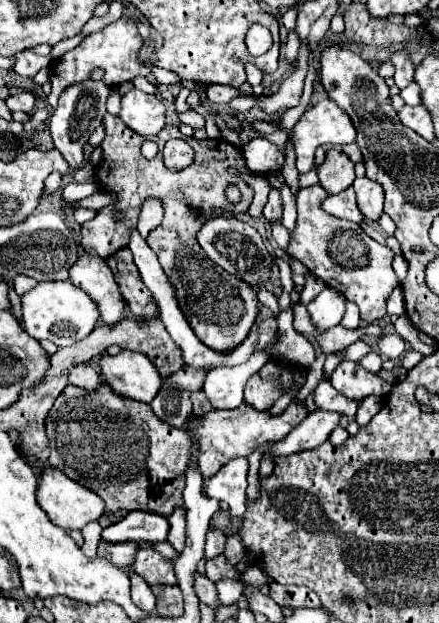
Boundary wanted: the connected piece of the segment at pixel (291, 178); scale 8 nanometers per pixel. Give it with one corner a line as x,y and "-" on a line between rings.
288,153
286,163
282,167
282,175
284,175
284,179
286,179
286,183
288,183
290,191
292,191
292,197
298,197
300,185
298,185
298,171
294,167
294,153

